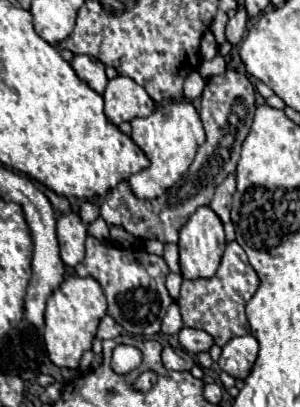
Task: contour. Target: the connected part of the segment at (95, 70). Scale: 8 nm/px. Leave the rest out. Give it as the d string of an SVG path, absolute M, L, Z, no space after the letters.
M74 56L74 60L70 62L74 72L78 74L80 80L84 80L94 92L102 94L106 88L106 74L104 74L104 64L92 56Z

